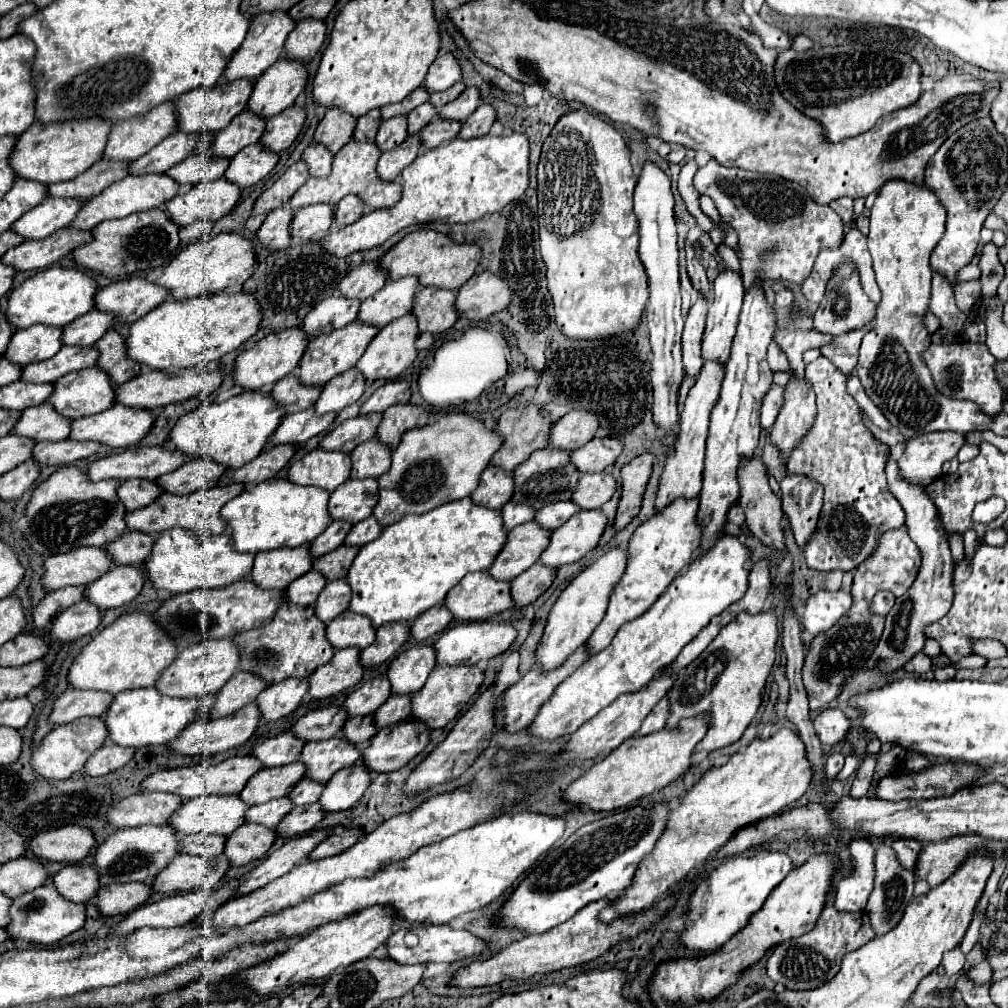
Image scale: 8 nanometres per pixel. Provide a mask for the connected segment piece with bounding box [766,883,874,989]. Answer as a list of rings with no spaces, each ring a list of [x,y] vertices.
[[[832,883],[830,893],[826,897],[826,905],[814,925],[812,931],[784,941],[780,943],[766,965],[768,977],[776,983],[786,985],[788,989],[816,989],[818,985],[830,981],[838,969],[840,969],[840,961],[846,953],[860,949],[862,945],[866,945],[872,937],[874,937],[874,929],[870,925],[870,919],[866,917],[866,911],[854,911],[854,913],[846,913],[846,911],[838,911],[834,907],[834,899],[836,899],[836,883]]]

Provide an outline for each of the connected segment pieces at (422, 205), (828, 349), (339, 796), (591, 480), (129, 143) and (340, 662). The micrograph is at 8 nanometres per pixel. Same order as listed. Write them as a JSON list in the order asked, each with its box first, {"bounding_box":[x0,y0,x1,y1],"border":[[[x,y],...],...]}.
[{"bounding_box":[322,133,528,257],"border":[[[510,133],[510,135],[486,135],[478,139],[452,139],[448,145],[434,147],[430,151],[424,151],[418,155],[400,175],[402,179],[402,199],[392,209],[374,209],[364,213],[362,219],[356,223],[344,227],[344,229],[332,229],[326,233],[322,245],[328,253],[346,257],[356,251],[372,249],[382,245],[388,237],[394,233],[410,227],[416,223],[432,223],[432,221],[444,221],[444,223],[470,223],[478,221],[486,215],[500,213],[508,203],[516,201],[526,189],[528,189],[528,137],[524,133]]]},{"bounding_box":[820,324,873,375],"border":[[[867,324],[862,329],[854,329],[850,333],[842,333],[834,337],[830,343],[822,345],[820,351],[824,357],[828,357],[844,375],[852,375],[858,363],[858,349],[860,341],[866,335],[866,331],[873,329],[872,324]]]},{"bounding_box":[320,761,370,811],"border":[[[362,761],[352,767],[338,771],[328,783],[320,797],[320,803],[330,811],[348,811],[352,809],[364,795],[370,785],[370,771]]]},{"bounding_box":[572,473,616,509],"border":[[[590,473],[582,475],[572,495],[572,501],[582,509],[598,509],[616,493],[616,479],[612,473]]]},{"bounding_box":[104,101,174,161],"border":[[[166,101],[158,105],[158,109],[150,109],[146,117],[118,121],[118,125],[112,127],[104,157],[134,161],[174,131],[174,101]]]},{"bounding_box":[310,647,364,699],"border":[[[346,647],[334,653],[332,661],[318,667],[310,675],[310,697],[324,699],[336,695],[348,687],[354,687],[364,675],[364,665],[360,663],[360,649]]]}]

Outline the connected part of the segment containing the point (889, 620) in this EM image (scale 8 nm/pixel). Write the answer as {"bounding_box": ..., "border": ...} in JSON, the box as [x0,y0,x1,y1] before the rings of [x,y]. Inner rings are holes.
{"bounding_box":[866,455,954,673],"border":[[[888,455],[888,461],[886,461],[886,481],[888,481],[890,493],[904,507],[908,535],[912,537],[912,541],[918,545],[918,551],[922,553],[922,565],[914,585],[908,589],[908,593],[896,599],[896,605],[886,615],[886,627],[880,637],[880,643],[866,663],[870,667],[880,667],[884,673],[892,673],[900,669],[910,657],[914,657],[914,653],[922,651],[926,641],[924,625],[940,621],[948,613],[954,599],[954,587],[952,587],[954,561],[950,555],[946,531],[942,529],[942,523],[940,523],[940,515],[936,511],[936,505],[926,495],[926,487],[916,487],[916,485],[910,485],[908,481],[902,481],[902,477],[898,477],[898,463],[892,455]]]}

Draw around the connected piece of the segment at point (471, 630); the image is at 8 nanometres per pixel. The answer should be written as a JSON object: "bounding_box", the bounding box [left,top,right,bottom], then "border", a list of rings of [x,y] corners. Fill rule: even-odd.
{"bounding_box":[436,621,518,665],"border":[[[468,621],[458,623],[450,629],[446,629],[440,639],[436,641],[436,653],[438,653],[438,665],[476,665],[482,659],[492,659],[496,655],[502,655],[518,637],[518,631],[510,623],[496,623],[496,621]]]}

